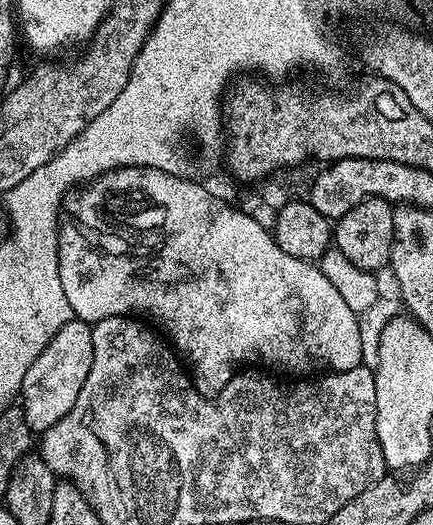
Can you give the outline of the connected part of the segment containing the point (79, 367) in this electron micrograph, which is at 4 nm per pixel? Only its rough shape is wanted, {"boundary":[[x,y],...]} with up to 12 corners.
{"boundary":[[72,320],[38,351],[20,405],[52,428],[92,369],[92,326]]}

